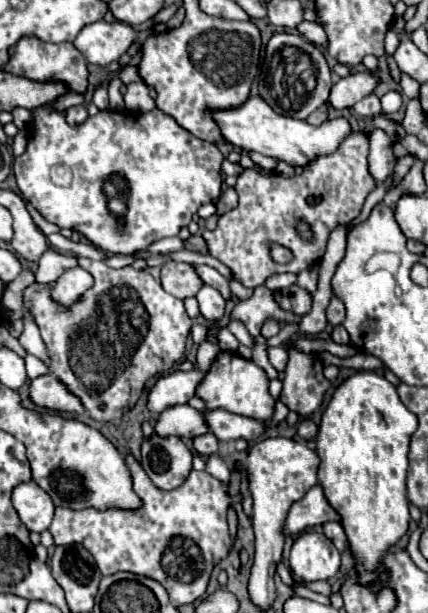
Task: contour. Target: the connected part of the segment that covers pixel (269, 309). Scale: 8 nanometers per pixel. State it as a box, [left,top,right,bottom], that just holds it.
[232,286,300,334]

